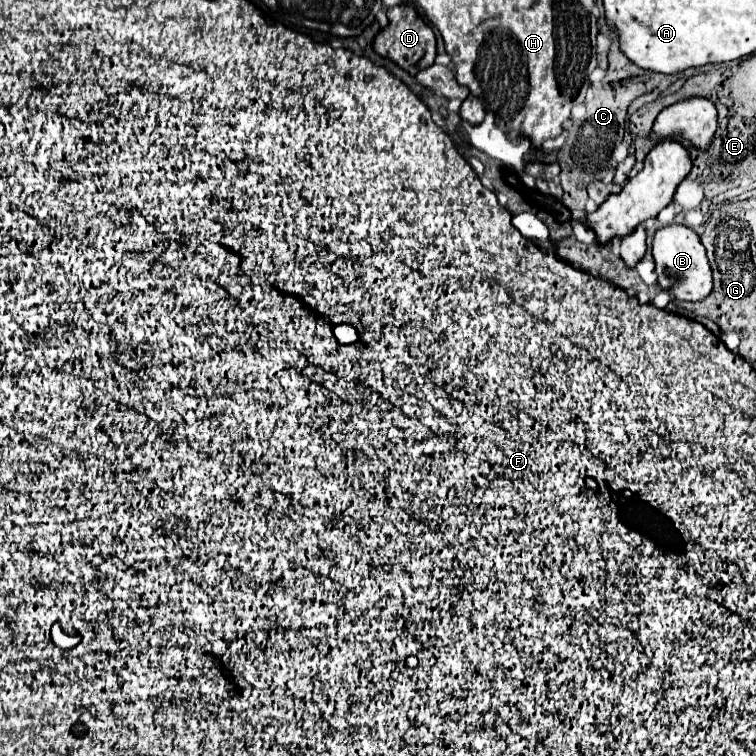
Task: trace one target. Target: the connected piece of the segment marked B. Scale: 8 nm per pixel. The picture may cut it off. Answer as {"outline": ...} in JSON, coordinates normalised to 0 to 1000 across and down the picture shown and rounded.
{"outline":[[[898,296],[872,302],[864,312],[864,341],[866,341],[866,360],[872,365],[872,378],[888,386],[896,397],[922,399],[940,389],[943,368],[938,344],[925,312],[914,302]]]}

